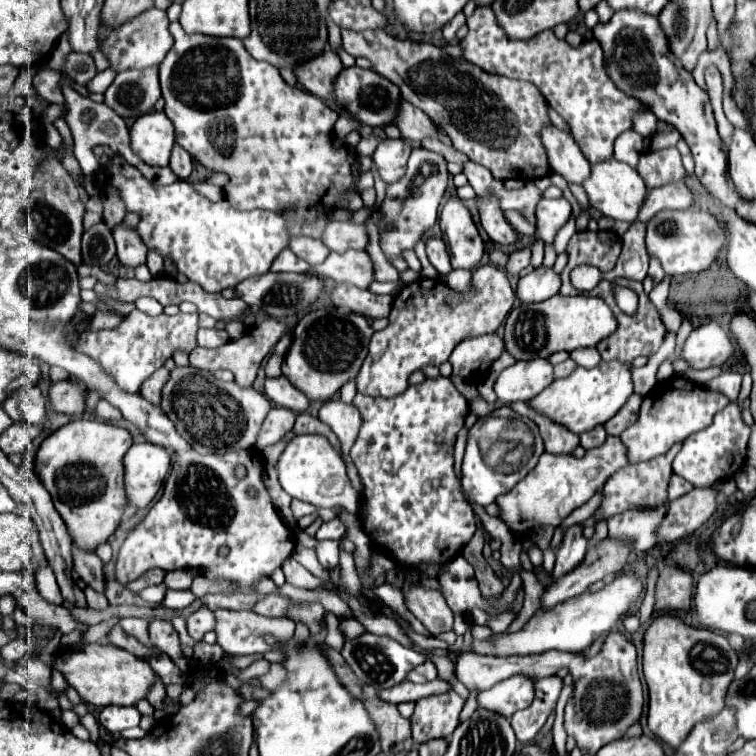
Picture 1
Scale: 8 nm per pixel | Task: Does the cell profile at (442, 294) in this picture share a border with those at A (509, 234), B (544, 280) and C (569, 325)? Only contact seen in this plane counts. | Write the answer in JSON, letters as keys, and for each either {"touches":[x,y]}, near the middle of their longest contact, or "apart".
{"A":"apart","B":{"touches":[515,293]},"C":{"touches":[506,316]}}

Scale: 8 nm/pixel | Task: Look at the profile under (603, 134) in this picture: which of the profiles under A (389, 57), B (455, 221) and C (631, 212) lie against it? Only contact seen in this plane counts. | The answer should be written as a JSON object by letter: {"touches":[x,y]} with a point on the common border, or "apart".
{"A":{"touches":[509,77]},"B":"apart","C":{"touches":[601,160]}}

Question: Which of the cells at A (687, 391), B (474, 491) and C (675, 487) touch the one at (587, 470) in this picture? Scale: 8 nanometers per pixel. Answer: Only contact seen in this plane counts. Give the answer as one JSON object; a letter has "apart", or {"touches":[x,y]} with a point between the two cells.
{"A":{"touches":[626,449]},"B":{"touches":[521,480]},"C":"apart"}

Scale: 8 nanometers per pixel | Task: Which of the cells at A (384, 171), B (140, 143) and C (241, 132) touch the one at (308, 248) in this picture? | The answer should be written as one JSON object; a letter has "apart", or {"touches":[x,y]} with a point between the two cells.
{"A":"apart","B":"apart","C":{"touches":[305,235]}}

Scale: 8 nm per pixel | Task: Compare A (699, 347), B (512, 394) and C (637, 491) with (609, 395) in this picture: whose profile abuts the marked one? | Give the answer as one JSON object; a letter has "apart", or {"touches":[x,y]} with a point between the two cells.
{"A":"apart","B":{"touches":[542,390]},"C":"apart"}

